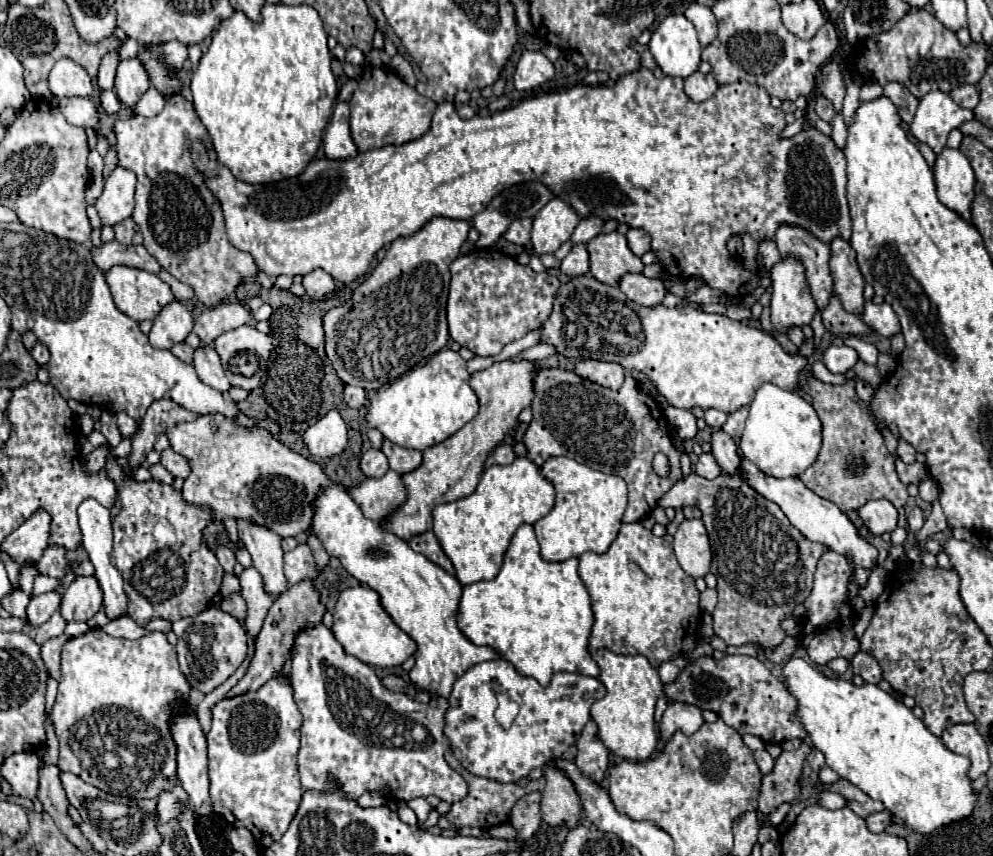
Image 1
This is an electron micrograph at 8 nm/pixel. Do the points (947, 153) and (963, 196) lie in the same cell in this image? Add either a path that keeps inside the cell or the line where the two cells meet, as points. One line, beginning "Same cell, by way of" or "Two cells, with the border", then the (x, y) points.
Same cell, by way of (956, 178), (959, 195)

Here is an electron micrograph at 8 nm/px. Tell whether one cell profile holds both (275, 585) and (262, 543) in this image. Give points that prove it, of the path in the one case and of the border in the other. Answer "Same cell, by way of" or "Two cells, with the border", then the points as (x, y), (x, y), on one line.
Same cell, by way of (274, 582)

